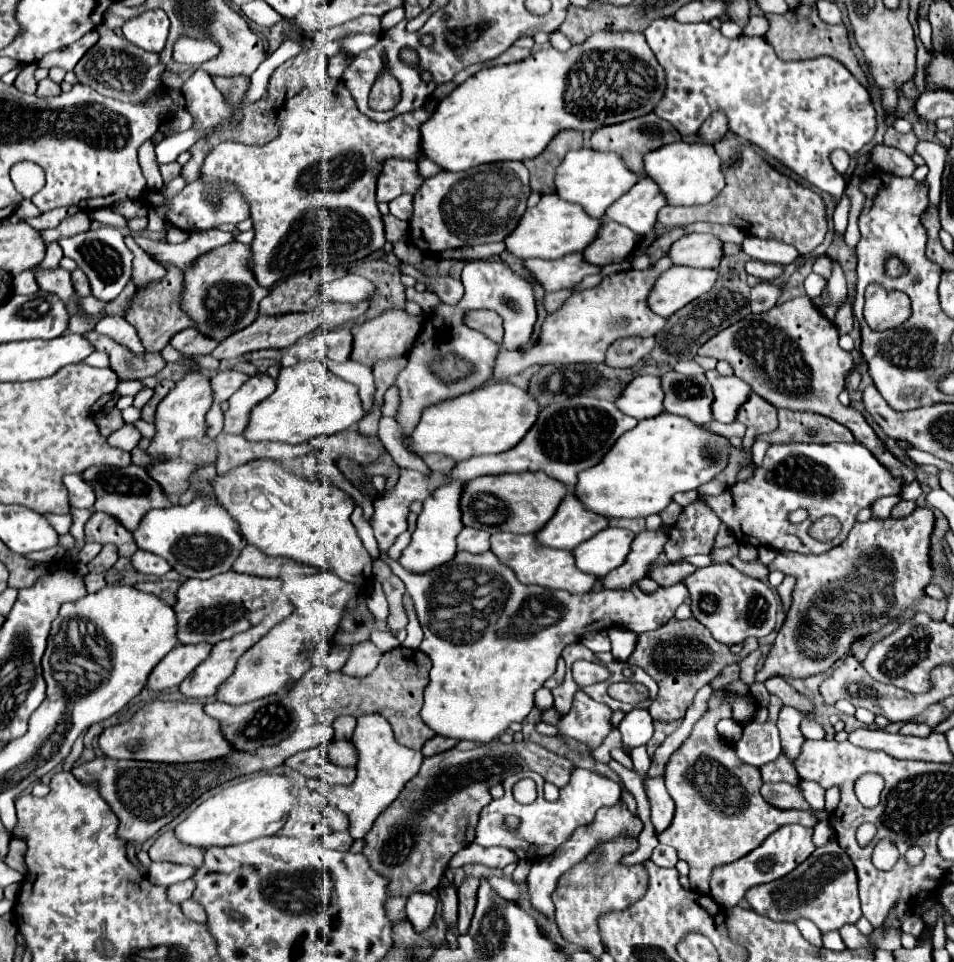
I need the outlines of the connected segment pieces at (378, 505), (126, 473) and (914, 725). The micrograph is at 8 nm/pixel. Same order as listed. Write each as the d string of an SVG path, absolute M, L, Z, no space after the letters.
M401 470L401 476L399 476L399 482L393 490L387 490L387 496L383 498L377 498L373 502L373 516L371 516L371 526L375 530L375 538L377 538L377 546L381 552L387 552L399 534L403 534L407 530L407 514L409 514L409 504L413 500L419 500L419 498L427 498L433 494L433 490L445 482L445 478L437 472L431 472L431 476L423 476L415 470Z
M91 466L81 476L85 482L95 486L95 494L97 494L95 510L101 510L109 516L115 516L127 530L135 530L149 510L171 506L169 496L163 492L159 482L149 478L149 474L143 466L125 466L125 468Z
M915 721L907 722L900 729L900 734L912 735L917 737L927 737L931 734L931 727L925 723L918 723Z

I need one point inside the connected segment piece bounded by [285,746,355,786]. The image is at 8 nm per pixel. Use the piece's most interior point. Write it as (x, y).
(313, 763)

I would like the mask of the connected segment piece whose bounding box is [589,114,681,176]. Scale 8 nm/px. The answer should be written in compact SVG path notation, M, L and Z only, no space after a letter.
M647 114L647 116L641 116L641 118L635 118L635 120L627 120L627 122L621 122L621 124L613 124L613 126L603 126L599 130L593 132L591 140L589 140L589 146L593 150L601 150L601 152L617 152L623 156L625 164L629 170L633 170L637 176L645 176L645 170L643 170L643 156L651 150L657 150L669 142L679 142L681 136L677 134L677 130L661 120L659 116L655 114Z

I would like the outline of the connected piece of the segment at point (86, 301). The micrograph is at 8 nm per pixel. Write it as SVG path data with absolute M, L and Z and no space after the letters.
M91 296L81 298L77 304L79 304L79 308L85 310L87 314L97 314L97 312L103 312L103 308L105 308L105 302L97 302L97 300L91 298Z

